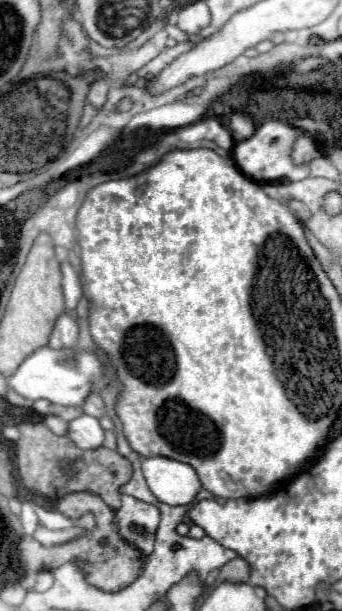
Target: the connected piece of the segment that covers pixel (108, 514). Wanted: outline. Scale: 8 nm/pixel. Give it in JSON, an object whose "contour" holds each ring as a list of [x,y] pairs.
{"contour":[[[75,492],[75,494],[67,494],[59,500],[59,512],[63,512],[69,518],[79,518],[85,512],[91,512],[95,516],[97,526],[87,532],[85,536],[79,536],[71,542],[65,544],[57,544],[57,546],[49,546],[45,548],[43,544],[39,544],[33,538],[21,538],[21,566],[23,570],[53,570],[65,562],[79,562],[85,572],[87,572],[87,580],[105,590],[105,592],[117,592],[123,590],[127,584],[131,584],[135,580],[135,576],[139,576],[139,572],[143,570],[145,558],[139,552],[139,548],[135,548],[133,544],[129,544],[127,540],[123,540],[119,536],[119,528],[115,528],[115,512],[111,508],[107,508],[107,504],[103,504],[103,500],[95,494],[89,492]]]}

